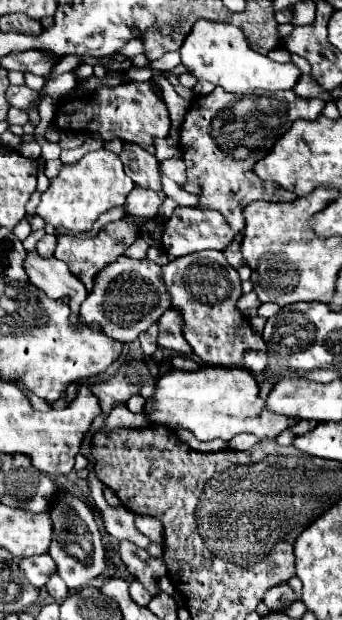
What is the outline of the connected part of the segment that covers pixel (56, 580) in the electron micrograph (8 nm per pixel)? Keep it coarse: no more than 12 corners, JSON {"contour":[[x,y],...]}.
{"contour":[[58,573],[46,585],[48,593],[62,603],[68,597],[66,583]]}

